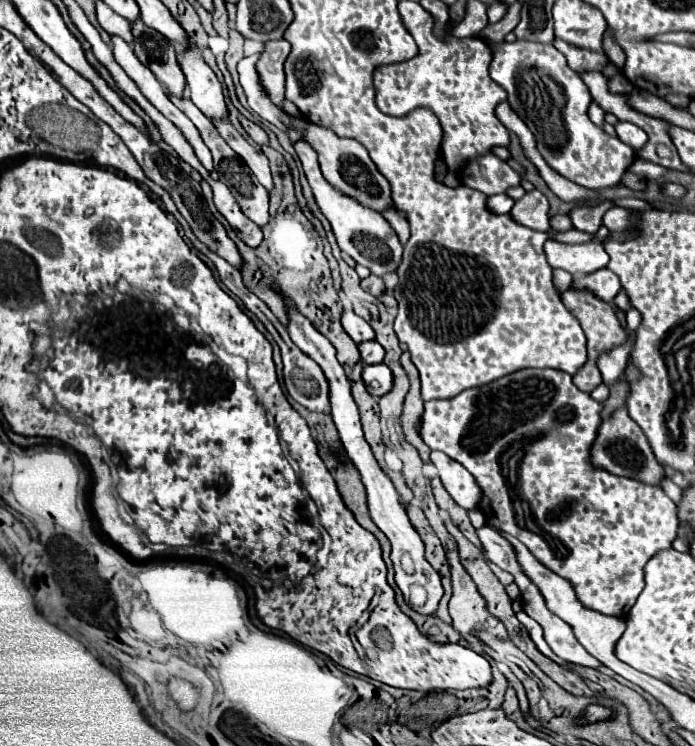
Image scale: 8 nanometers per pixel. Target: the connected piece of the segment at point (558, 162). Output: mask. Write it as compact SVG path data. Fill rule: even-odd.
M501 43L491 49L491 79L507 91L509 105L535 135L537 149L547 165L583 187L605 189L619 183L625 169L635 161L635 151L593 125L587 115L593 103L591 93L579 75L567 67L563 53L539 43Z

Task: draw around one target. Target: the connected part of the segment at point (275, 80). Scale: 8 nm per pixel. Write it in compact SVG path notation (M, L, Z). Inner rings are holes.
M285 39L271 41L265 45L259 61L257 61L257 71L261 75L261 81L273 99L281 107L283 97L285 97L285 73L283 73L283 63L289 55L291 47Z

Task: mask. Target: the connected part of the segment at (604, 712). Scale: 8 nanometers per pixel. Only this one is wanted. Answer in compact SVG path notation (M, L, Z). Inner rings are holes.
M589 705L587 711L585 711L585 717L583 721L601 721L601 719L609 719L611 717L611 711L601 707L601 705Z

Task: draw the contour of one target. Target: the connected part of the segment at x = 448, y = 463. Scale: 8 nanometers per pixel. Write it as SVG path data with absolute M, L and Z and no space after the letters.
M431 451L431 461L439 471L439 477L449 491L451 497L479 497L483 491L479 491L479 483L475 483L475 477L457 461L443 455L441 451Z

